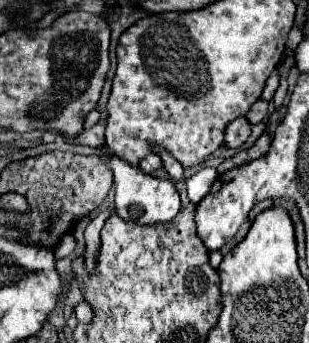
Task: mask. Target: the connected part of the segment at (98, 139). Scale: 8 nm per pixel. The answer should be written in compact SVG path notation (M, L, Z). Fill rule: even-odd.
M107 121L99 122L89 129L84 129L83 132L73 139L67 139L70 144L80 144L90 147L101 147L105 144L105 129Z

